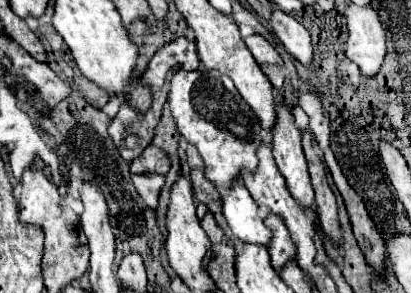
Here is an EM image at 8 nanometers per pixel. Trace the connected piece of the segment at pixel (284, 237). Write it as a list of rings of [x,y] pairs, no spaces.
[[[268,213],[264,223],[274,231],[274,237],[272,237],[268,253],[272,257],[272,267],[276,271],[280,271],[286,261],[294,259],[294,241],[290,237],[290,231],[286,229],[286,223],[276,213]]]

